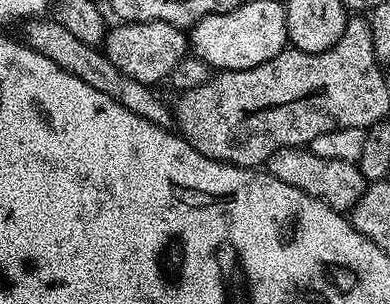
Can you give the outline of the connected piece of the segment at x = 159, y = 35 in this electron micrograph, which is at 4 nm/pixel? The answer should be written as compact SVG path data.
M120 21L108 29L105 53L113 64L133 80L154 87L155 82L170 79L173 68L182 58L188 57L189 38L180 27L168 22L125 22Z

